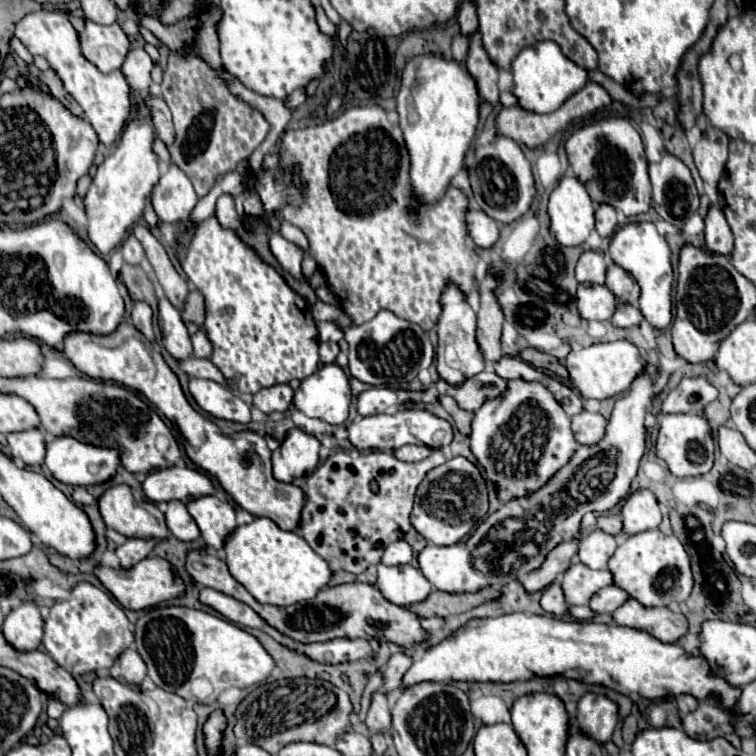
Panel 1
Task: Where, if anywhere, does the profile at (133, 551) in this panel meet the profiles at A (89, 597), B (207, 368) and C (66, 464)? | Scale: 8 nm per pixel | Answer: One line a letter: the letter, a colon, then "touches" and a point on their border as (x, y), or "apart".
A: apart
B: apart
C: apart

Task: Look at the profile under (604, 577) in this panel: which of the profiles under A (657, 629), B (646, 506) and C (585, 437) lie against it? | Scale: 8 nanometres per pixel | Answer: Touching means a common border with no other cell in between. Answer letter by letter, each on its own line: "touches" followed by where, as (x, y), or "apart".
A: apart
B: apart
C: apart

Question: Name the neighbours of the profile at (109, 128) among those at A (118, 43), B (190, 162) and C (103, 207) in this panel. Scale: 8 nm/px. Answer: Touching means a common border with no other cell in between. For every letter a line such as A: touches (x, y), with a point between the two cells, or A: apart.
A: touches (92, 61)
B: apart
C: touches (122, 131)

